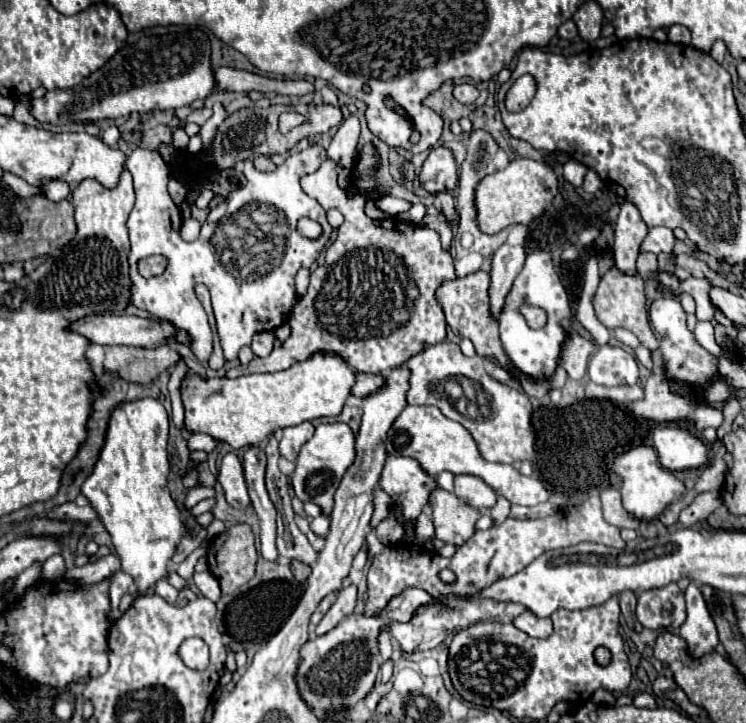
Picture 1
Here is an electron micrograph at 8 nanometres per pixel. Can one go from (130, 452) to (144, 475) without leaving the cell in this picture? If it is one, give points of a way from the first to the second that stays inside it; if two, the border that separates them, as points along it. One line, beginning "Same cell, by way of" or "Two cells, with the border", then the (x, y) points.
Same cell, by way of (137, 475)

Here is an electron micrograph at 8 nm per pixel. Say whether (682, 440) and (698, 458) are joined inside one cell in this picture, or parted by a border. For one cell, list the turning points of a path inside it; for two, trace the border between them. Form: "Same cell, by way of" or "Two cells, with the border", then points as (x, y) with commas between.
Same cell, by way of (692, 458)

